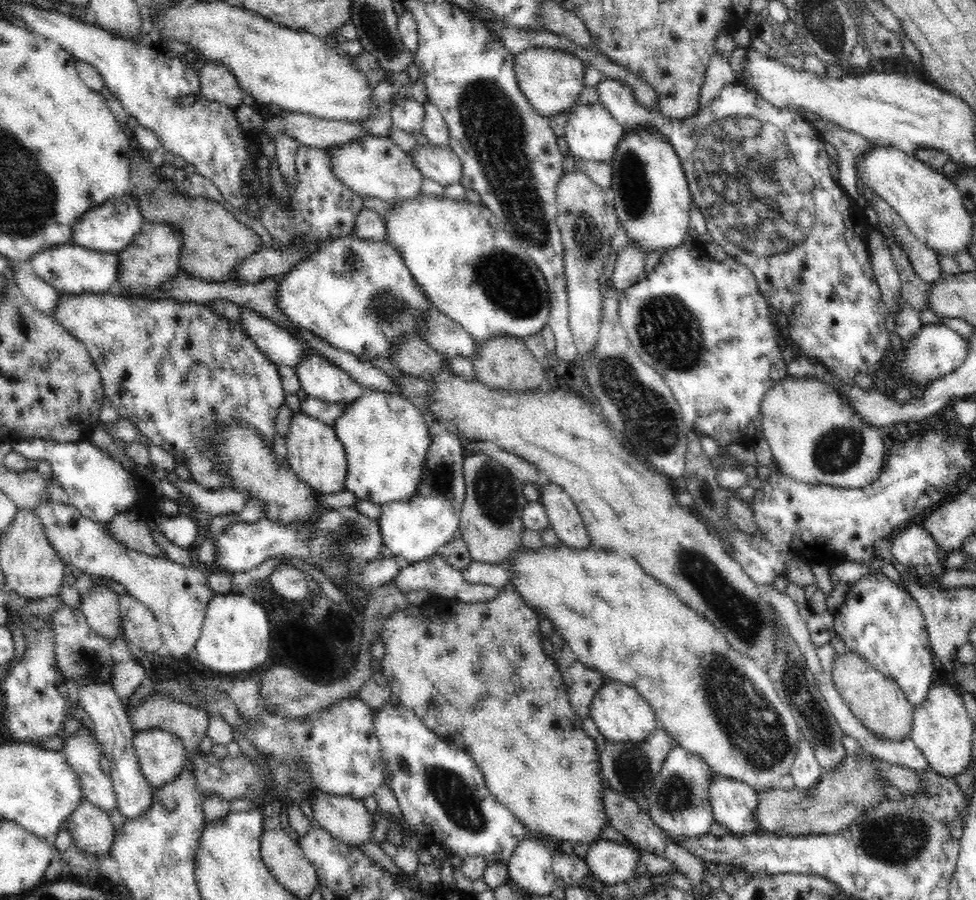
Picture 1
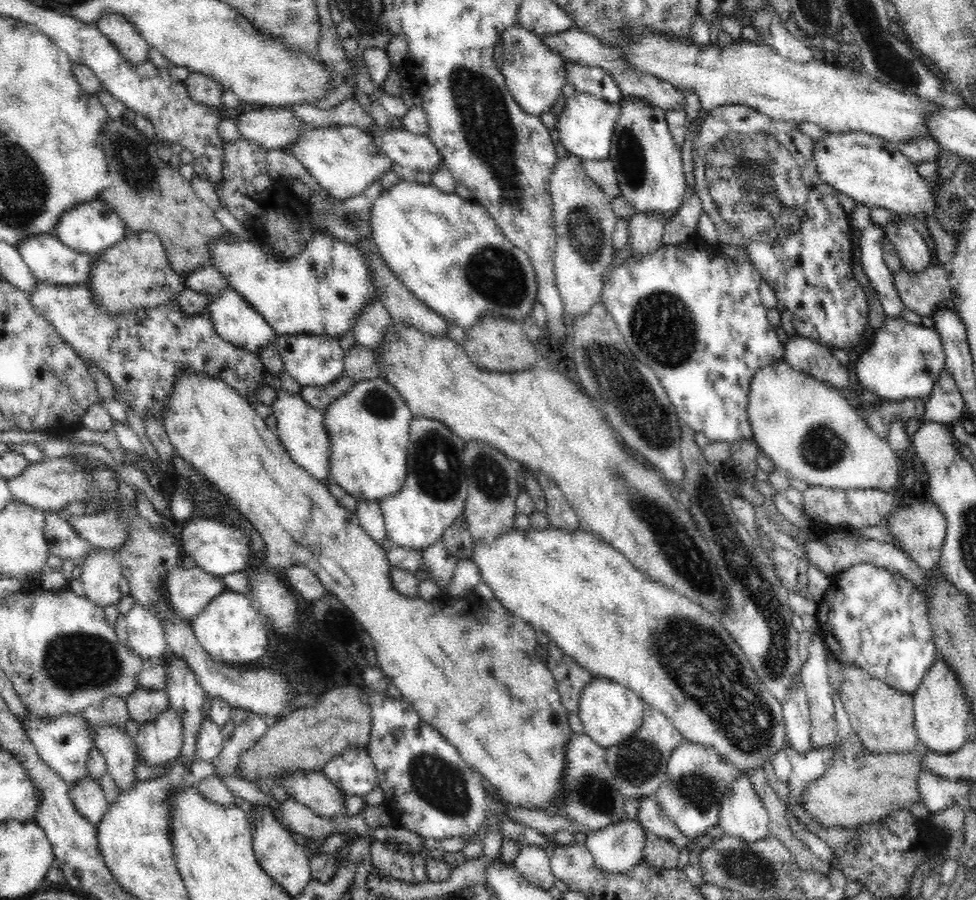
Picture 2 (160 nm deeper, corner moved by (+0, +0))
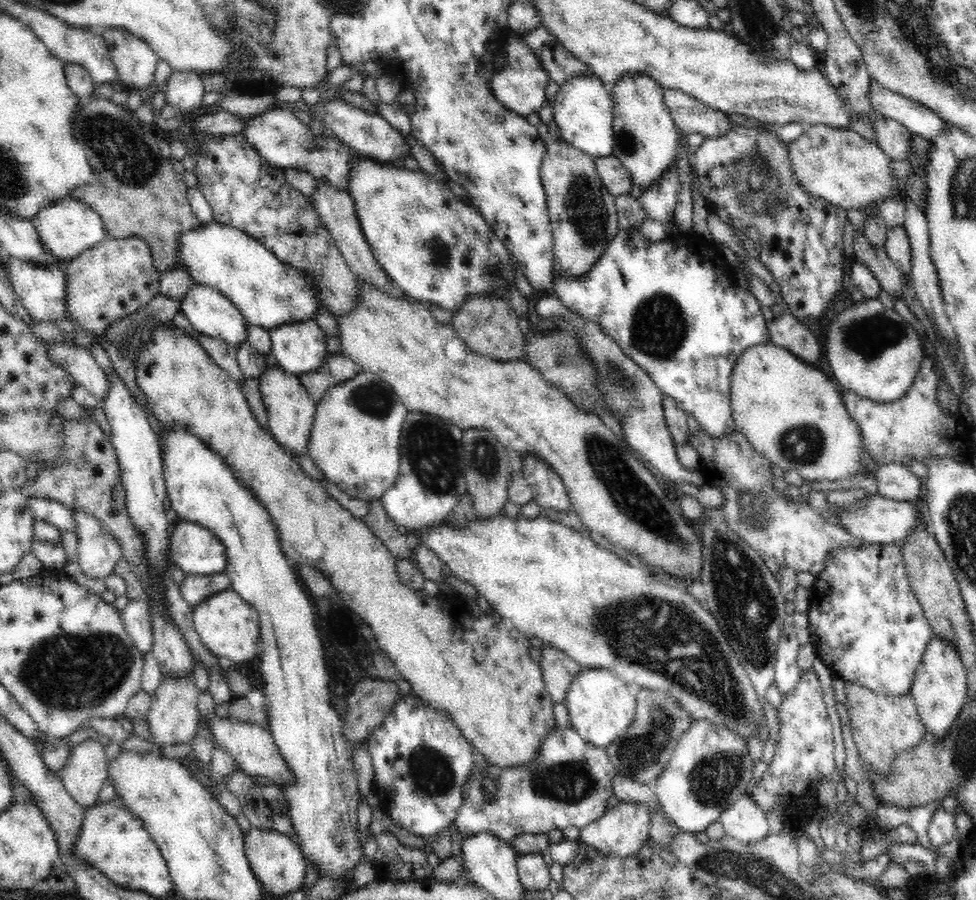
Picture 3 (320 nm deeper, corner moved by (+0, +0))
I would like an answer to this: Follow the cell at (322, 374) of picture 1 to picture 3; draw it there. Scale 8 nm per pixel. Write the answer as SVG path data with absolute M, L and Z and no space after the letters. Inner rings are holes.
M315 321L286 323L269 333L277 364L292 375L300 377L320 370L330 356L327 335Z

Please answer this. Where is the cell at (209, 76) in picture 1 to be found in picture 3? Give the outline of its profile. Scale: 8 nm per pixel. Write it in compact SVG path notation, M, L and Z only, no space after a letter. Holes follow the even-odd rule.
M173 70L163 92L166 104L192 110L202 106L202 97L206 90L202 85L202 76L198 72Z

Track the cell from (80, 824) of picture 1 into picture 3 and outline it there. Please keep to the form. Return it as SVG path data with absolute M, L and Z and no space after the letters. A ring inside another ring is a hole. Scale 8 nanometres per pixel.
M89 738L76 745L66 764L57 770L66 790L85 810L98 805L98 792L107 780L104 744Z

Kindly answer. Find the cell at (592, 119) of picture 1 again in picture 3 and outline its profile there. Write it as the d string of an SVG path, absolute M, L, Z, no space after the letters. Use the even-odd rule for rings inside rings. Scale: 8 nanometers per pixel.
M585 76L560 85L560 92L554 99L553 120L561 130L563 142L593 159L607 157L613 154L615 147L613 106L610 89L599 76Z

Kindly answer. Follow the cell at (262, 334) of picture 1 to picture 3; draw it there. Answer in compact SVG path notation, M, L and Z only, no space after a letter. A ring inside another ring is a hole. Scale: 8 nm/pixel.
M198 285L192 287L186 296L179 299L180 317L187 321L187 325L198 331L199 334L212 338L222 338L228 344L238 347L247 341L247 326L249 323L241 312L218 289Z

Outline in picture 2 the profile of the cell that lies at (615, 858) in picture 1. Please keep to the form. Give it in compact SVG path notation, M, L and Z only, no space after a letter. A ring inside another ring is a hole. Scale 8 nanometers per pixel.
M636 819L588 831L585 845L599 870L607 874L626 874L643 858L647 831Z

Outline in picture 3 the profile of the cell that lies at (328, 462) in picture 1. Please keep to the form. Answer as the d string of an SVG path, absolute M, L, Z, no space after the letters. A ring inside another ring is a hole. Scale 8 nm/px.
M279 365L266 367L257 378L262 400L267 410L269 430L274 439L298 459L309 458L310 435L313 434L313 418L317 412L317 402L306 392L300 377L282 370Z

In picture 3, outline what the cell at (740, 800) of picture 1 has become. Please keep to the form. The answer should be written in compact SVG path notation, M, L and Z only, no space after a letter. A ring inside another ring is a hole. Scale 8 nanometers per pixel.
M748 794L739 797L719 816L725 834L740 842L756 843L768 833L766 812Z

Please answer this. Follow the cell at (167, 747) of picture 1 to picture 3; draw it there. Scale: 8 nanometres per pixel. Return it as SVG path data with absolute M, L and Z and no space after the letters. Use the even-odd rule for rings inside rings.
M192 676L184 680L175 680L175 678L161 678L161 683L152 694L153 699L150 705L150 712L146 716L146 721L153 736L152 744L156 744L157 750L160 750L164 744L182 744L182 742L191 742L196 736L196 730L199 724L198 698L201 691L196 687L196 681Z

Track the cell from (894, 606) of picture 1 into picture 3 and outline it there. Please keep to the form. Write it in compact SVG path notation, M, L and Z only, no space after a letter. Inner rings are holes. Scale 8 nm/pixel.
M868 544L860 550L840 548L830 556L826 570L816 577L811 592L814 601L809 604L807 628L810 640L818 658L836 677L890 696L908 694L934 631L909 583L901 550L883 544Z

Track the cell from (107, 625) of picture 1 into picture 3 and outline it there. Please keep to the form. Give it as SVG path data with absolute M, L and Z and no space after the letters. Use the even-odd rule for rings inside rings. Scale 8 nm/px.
M76 510L73 513L75 522L75 534L77 538L76 560L82 571L88 576L98 580L104 580L106 576L114 575L115 565L122 557L122 547L118 546L114 538L111 538L102 528L102 523L94 518L94 515L86 511Z

